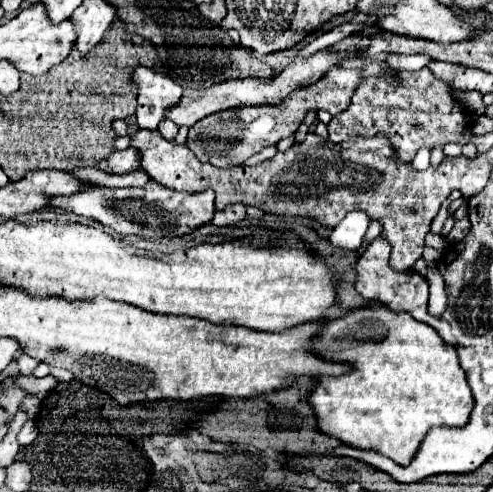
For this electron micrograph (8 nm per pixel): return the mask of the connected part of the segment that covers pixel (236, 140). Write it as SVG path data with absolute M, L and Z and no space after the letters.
M330 69L322 81L316 81L314 85L308 85L306 89L298 89L282 101L282 105L276 107L254 107L254 109L228 109L226 113L214 113L214 117L204 117L188 131L186 147L198 157L202 163L210 163L214 167L232 167L242 165L248 157L258 153L260 149L268 145L276 145L278 139L286 135L294 135L300 127L304 115L310 109L324 109L330 115L338 115L350 105L350 97L354 95L354 89L358 87L360 71L358 69Z

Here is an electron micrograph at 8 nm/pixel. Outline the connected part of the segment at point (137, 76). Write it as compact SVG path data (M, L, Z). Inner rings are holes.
M136 67L132 83L138 89L136 123L140 129L156 129L166 119L166 111L178 105L184 91L170 77L148 67Z

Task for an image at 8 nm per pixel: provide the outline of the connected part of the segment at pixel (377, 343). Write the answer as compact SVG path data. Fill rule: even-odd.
M358 307L342 317L326 321L322 337L312 343L314 355L330 363L350 365L350 371L338 377L318 377L316 387L308 395L308 403L316 415L316 427L356 449L370 449L390 457L398 465L408 465L414 459L422 439L434 427L466 425L474 407L466 373L458 365L458 355L446 345L438 333L426 323L414 321L410 313L394 313L386 307Z

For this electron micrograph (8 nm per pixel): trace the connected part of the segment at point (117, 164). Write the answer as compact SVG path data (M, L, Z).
M124 149L124 151L112 151L106 159L98 161L98 169L104 173L128 173L134 171L138 165L138 155L134 149Z

